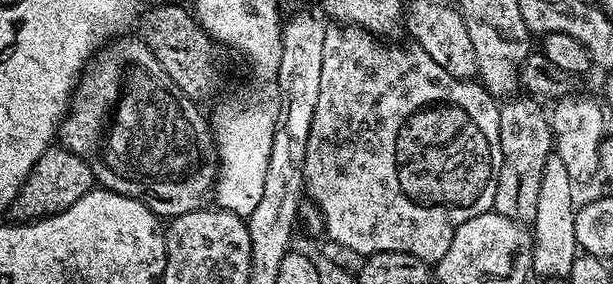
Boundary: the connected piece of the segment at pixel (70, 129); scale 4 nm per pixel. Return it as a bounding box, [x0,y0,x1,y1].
[59,37,217,217]

